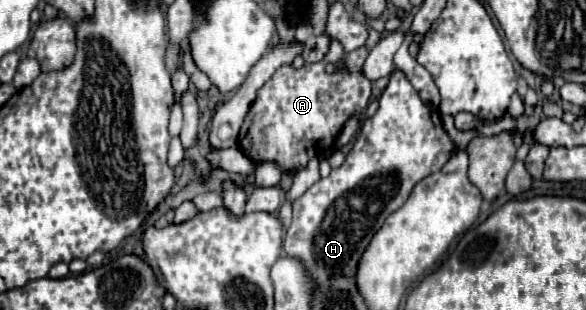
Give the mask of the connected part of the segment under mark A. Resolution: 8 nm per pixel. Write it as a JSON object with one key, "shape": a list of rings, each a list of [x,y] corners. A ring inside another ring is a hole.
{"shape":[[[334,39],[330,43],[330,51],[324,55],[322,61],[304,65],[302,69],[294,69],[292,65],[282,65],[272,75],[272,79],[264,83],[264,87],[258,91],[256,101],[248,109],[248,115],[240,129],[240,141],[238,141],[240,149],[256,163],[274,161],[284,171],[292,171],[292,173],[306,167],[306,163],[310,159],[324,155],[324,151],[328,153],[334,147],[334,141],[336,141],[340,129],[352,117],[352,113],[360,113],[362,109],[366,109],[366,105],[370,101],[372,87],[370,87],[370,81],[362,75],[362,63],[366,57],[368,57],[366,47],[354,49],[352,53],[344,53],[340,41]],[[328,63],[342,63],[342,67],[338,67],[336,73],[326,73]]]}

